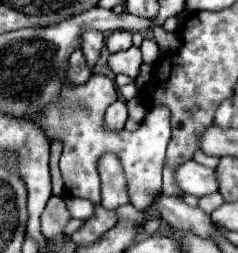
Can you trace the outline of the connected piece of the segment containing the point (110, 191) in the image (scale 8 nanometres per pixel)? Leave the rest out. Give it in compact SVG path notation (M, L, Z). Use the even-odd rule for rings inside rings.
M107 153L101 157L99 175L101 175L101 203L129 203L125 175L115 155Z

